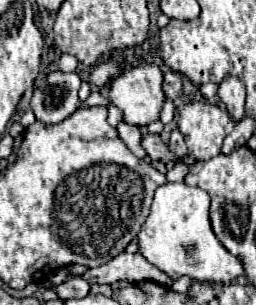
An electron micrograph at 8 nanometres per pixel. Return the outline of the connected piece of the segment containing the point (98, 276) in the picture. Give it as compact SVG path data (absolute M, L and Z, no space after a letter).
M121 252L119 256L115 256L113 260L109 260L107 264L87 270L85 276L91 284L113 284L117 280L129 280L129 282L143 282L143 280L151 280L157 282L165 288L169 288L173 284L173 280L167 274L161 274L161 270L157 270L153 264L149 264L139 252L129 254L129 252Z

